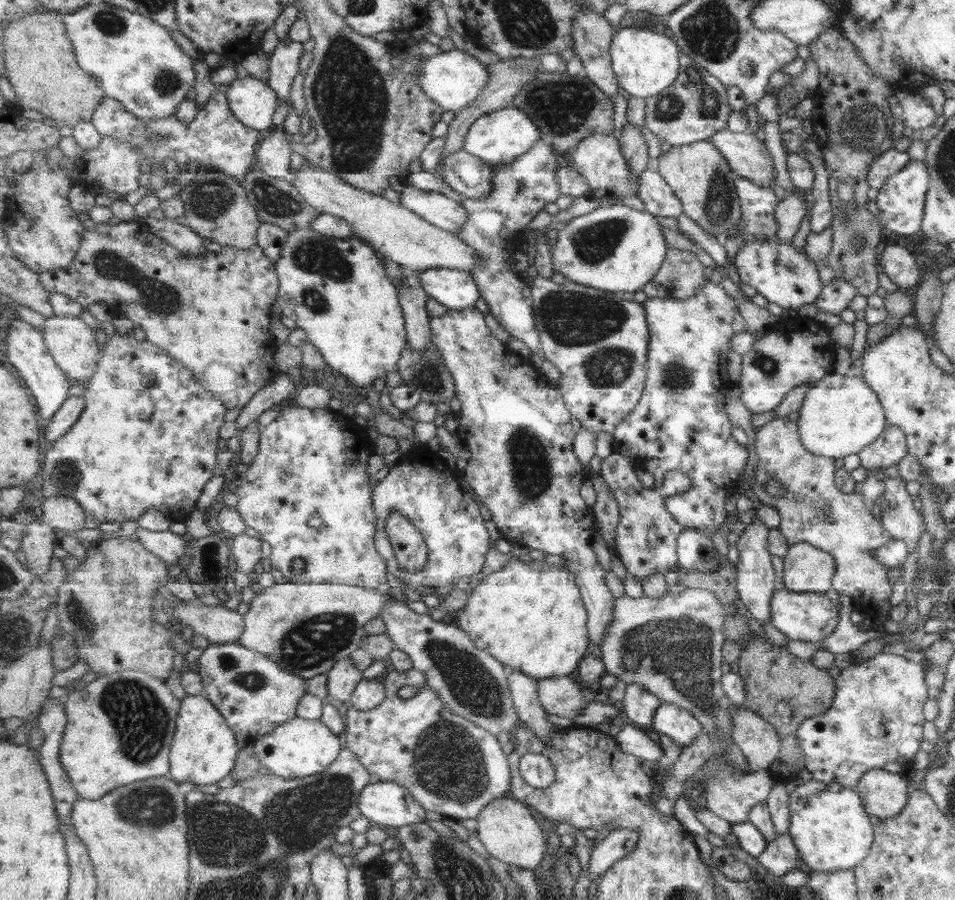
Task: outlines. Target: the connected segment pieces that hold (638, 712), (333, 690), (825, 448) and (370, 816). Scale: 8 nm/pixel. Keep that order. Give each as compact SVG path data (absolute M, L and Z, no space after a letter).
M633 683L632 685L626 685L626 692L621 702L631 723L642 730L653 733L651 728L653 716L656 714L657 707L662 703L659 697L643 685Z
M350 656L339 660L327 676L329 677L329 696L340 700L346 707L357 685L363 680L361 669L357 668Z
M828 372L805 392L797 412L795 423L801 445L814 455L831 459L857 454L873 442L886 426L883 407L877 395L865 385L861 377L852 373L838 375Z
M393 781L369 783L361 793L360 809L370 823L398 829L431 817L409 788Z

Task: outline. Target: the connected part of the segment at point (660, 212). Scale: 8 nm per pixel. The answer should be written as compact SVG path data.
M645 171L641 174L642 187L639 190L643 210L655 216L677 218L683 214L683 201L659 172Z

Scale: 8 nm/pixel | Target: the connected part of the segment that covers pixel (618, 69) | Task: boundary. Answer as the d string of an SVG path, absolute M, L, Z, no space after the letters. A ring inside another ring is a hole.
M623 27L612 38L611 60L621 90L625 95L644 100L665 92L677 80L681 53L674 37L669 38L661 30L653 28Z

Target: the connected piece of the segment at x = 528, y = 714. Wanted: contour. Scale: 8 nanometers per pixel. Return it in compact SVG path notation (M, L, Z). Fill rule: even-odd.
M515 669L509 670L508 676L513 702L515 702L520 720L530 726L545 741L551 741L551 733L563 732L563 729L553 726L547 720L547 712L539 702L538 681L529 677L527 673Z

